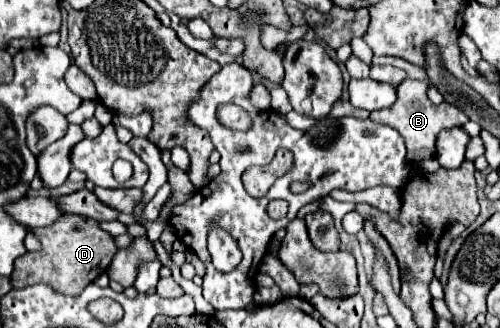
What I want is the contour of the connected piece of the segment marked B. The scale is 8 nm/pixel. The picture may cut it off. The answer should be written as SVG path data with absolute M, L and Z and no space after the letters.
M404 79L398 87L396 87L396 101L394 105L386 107L386 109L378 109L374 113L370 113L370 117L378 123L390 125L394 129L398 129L398 133L404 137L406 141L406 149L408 149L408 161L420 161L420 159L430 159L436 153L436 137L442 129L452 129L452 127L462 127L464 123L468 123L468 117L460 111L454 109L454 105L434 105L430 103L430 99L426 97L426 89L428 83L426 81L416 81L416 79Z

